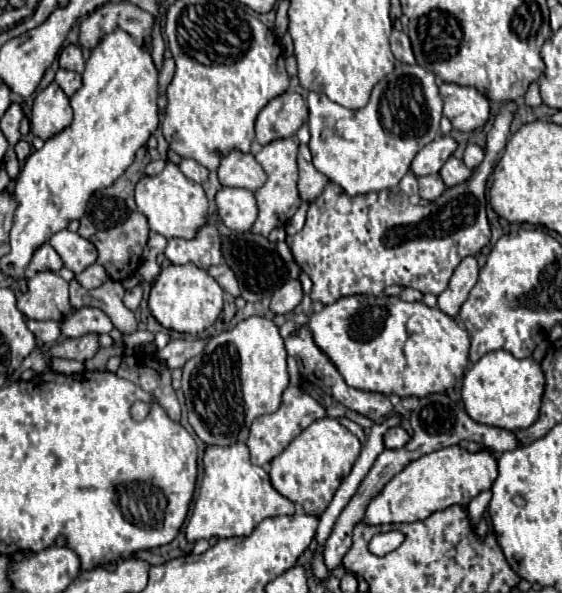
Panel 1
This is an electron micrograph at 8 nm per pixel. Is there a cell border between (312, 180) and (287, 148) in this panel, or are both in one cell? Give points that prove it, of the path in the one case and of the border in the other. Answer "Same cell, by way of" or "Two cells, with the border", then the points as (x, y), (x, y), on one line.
Two cells, with the border (299, 146), (299, 153), (297, 158), (297, 164), (299, 167), (299, 179), (297, 188), (298, 193), (300, 194), (300, 199), (303, 202)

